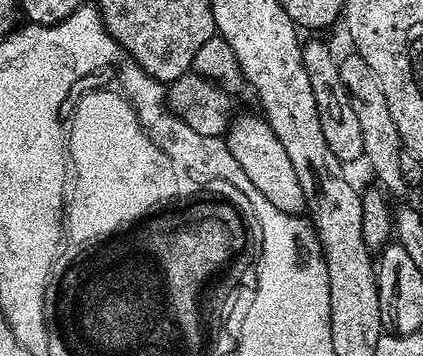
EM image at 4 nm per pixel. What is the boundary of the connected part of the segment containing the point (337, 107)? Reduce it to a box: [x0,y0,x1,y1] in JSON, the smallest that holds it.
[303,37,363,165]

